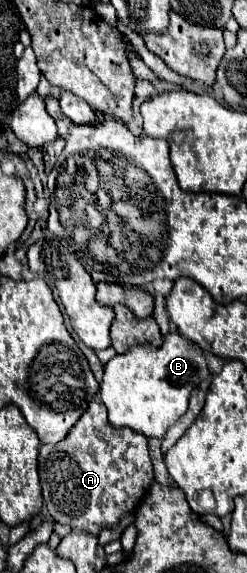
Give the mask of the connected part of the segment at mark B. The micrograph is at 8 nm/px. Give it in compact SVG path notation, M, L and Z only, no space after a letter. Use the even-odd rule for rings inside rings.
M182 334L164 336L160 348L136 346L128 354L116 354L104 366L100 400L108 408L108 420L114 428L132 428L146 438L164 438L188 408L188 398L196 382L208 376L204 352Z

